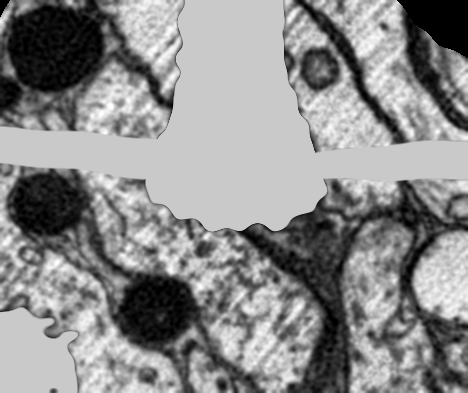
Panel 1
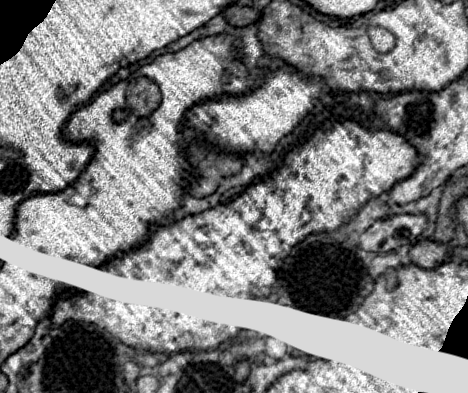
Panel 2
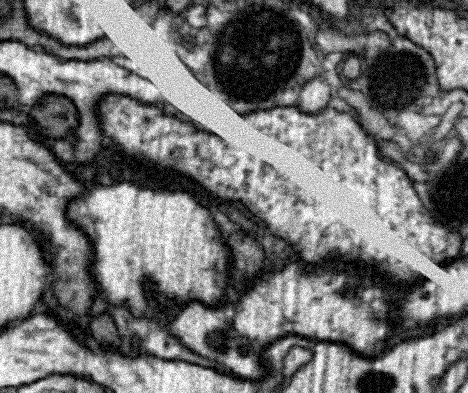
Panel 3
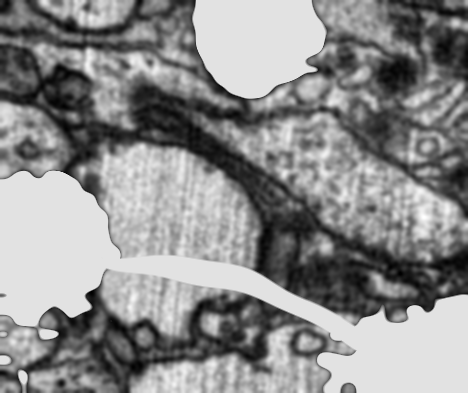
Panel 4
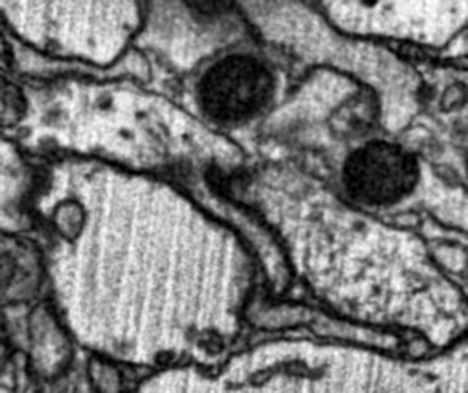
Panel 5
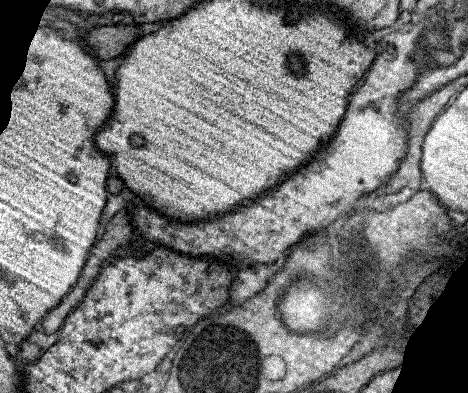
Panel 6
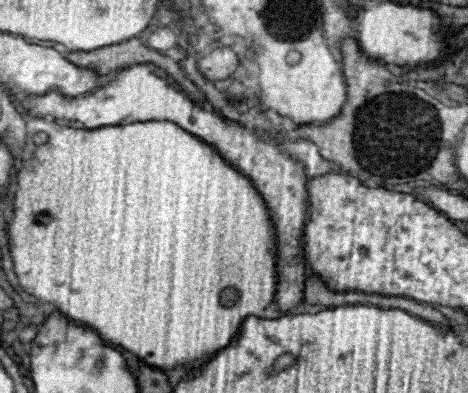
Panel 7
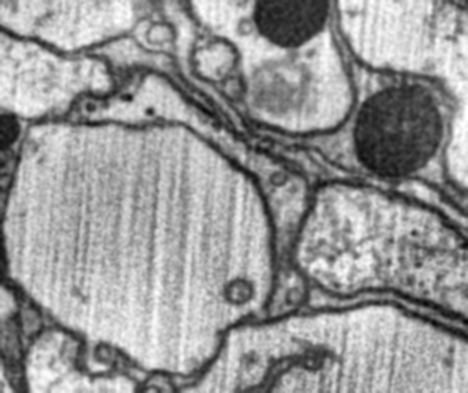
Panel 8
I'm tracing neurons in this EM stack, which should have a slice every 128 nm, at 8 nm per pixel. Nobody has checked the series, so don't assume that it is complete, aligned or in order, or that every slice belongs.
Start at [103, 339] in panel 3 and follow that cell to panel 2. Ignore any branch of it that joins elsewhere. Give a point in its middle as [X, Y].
[242, 16]

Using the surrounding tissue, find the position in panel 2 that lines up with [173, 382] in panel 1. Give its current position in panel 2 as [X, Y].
[395, 262]

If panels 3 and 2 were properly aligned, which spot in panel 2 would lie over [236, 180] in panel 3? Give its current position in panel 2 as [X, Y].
[249, 216]

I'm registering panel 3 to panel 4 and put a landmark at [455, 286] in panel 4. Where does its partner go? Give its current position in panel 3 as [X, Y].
[445, 310]

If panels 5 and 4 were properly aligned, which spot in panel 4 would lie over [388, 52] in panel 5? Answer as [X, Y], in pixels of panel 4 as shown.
[402, 10]

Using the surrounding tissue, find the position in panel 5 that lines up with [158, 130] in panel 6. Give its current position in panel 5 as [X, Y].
[182, 317]

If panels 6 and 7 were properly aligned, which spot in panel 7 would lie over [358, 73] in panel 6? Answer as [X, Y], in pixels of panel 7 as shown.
[70, 134]

